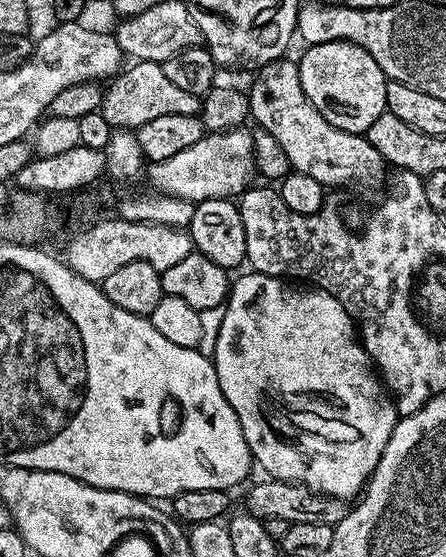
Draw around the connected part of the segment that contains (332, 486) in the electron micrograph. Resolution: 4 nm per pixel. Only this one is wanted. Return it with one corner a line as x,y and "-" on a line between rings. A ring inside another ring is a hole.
252,270
242,271
241,274
238,280
236,277
232,281
229,299
223,305
223,326
219,326
219,338
215,342
211,359
213,369
217,371
219,386
223,390
223,398
227,398
231,410
235,410
239,418
239,426
243,426
243,438
247,438
247,446
251,450
256,467
262,468
265,471
264,475
274,480
301,484
304,488
321,493
322,496
334,496
336,500
352,501
352,496
356,497
369,483
369,478
373,475
375,466
391,438
391,430
397,425
399,417
394,397
387,391
382,377
375,371
373,359
365,353
365,346
359,339
353,319
330,292
312,286
293,286
297,288
289,288
285,292
284,286
281,285
284,283
276,276

